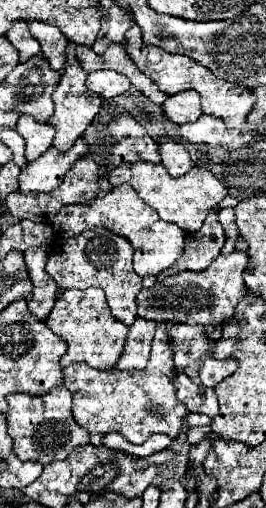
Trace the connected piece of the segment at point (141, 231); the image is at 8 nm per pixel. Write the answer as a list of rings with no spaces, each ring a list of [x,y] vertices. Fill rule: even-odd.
[[[129,184],[113,188],[109,194],[95,198],[91,204],[63,206],[53,218],[51,226],[59,238],[71,238],[91,228],[109,228],[111,232],[125,236],[135,250],[133,268],[139,276],[157,276],[159,272],[171,268],[185,248],[185,232],[177,224],[161,220],[157,212],[147,206]]]

